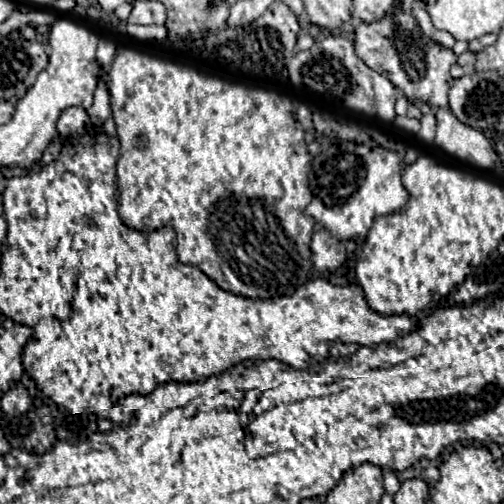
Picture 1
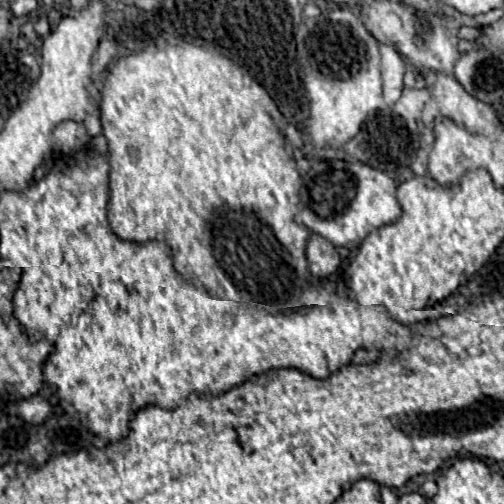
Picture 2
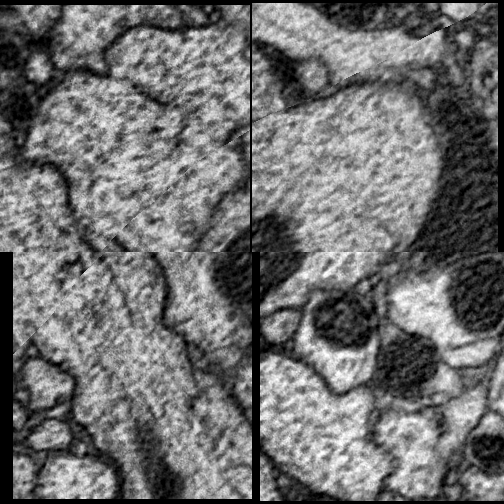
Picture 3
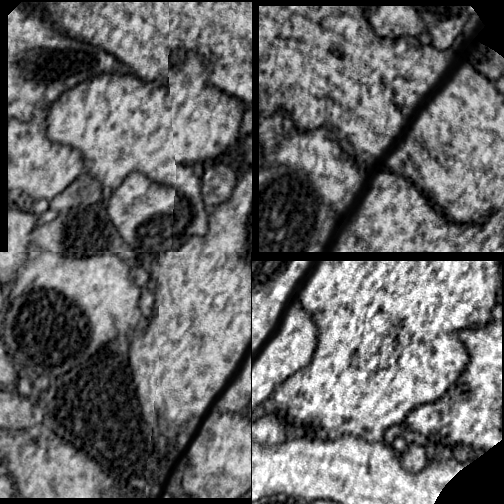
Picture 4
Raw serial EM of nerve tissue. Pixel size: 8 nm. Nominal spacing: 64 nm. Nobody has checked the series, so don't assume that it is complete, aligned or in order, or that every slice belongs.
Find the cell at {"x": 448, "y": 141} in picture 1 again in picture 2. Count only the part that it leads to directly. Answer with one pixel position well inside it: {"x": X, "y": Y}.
{"x": 474, "y": 116}

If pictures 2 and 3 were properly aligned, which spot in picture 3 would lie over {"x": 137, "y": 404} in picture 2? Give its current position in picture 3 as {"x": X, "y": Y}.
{"x": 67, "y": 169}

